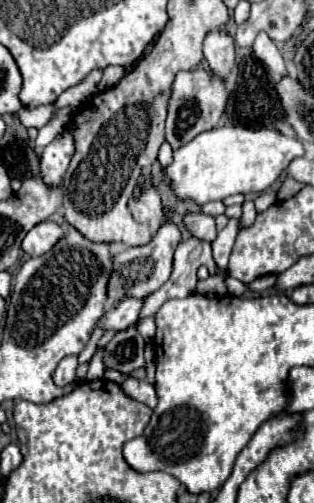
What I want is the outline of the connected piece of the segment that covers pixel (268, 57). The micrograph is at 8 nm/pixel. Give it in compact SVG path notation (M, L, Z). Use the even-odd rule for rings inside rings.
M260 32L255 39L255 49L253 49L255 57L261 59L273 73L277 73L277 77L287 77L289 71L285 67L285 61L277 49L277 45L271 41L271 37L265 32Z

